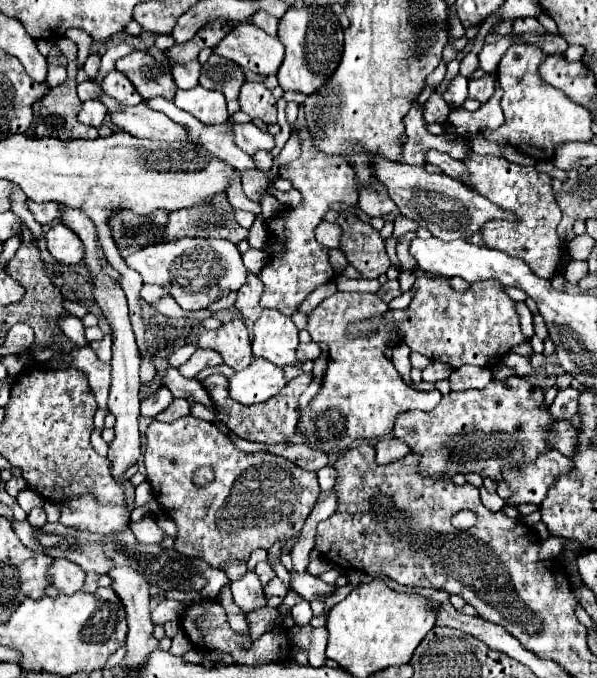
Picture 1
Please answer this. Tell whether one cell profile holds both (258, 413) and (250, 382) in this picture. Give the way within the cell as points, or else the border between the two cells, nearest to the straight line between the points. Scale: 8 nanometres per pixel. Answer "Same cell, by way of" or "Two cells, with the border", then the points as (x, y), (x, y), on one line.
Two cells, with the border (227, 380), (228, 395), (233, 400), (247, 406), (266, 402), (269, 398), (276, 396), (288, 382)

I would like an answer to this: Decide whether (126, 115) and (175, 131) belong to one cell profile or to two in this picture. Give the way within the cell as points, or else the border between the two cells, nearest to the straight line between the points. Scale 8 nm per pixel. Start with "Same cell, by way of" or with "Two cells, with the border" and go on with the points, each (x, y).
Same cell, by way of (151, 122)

